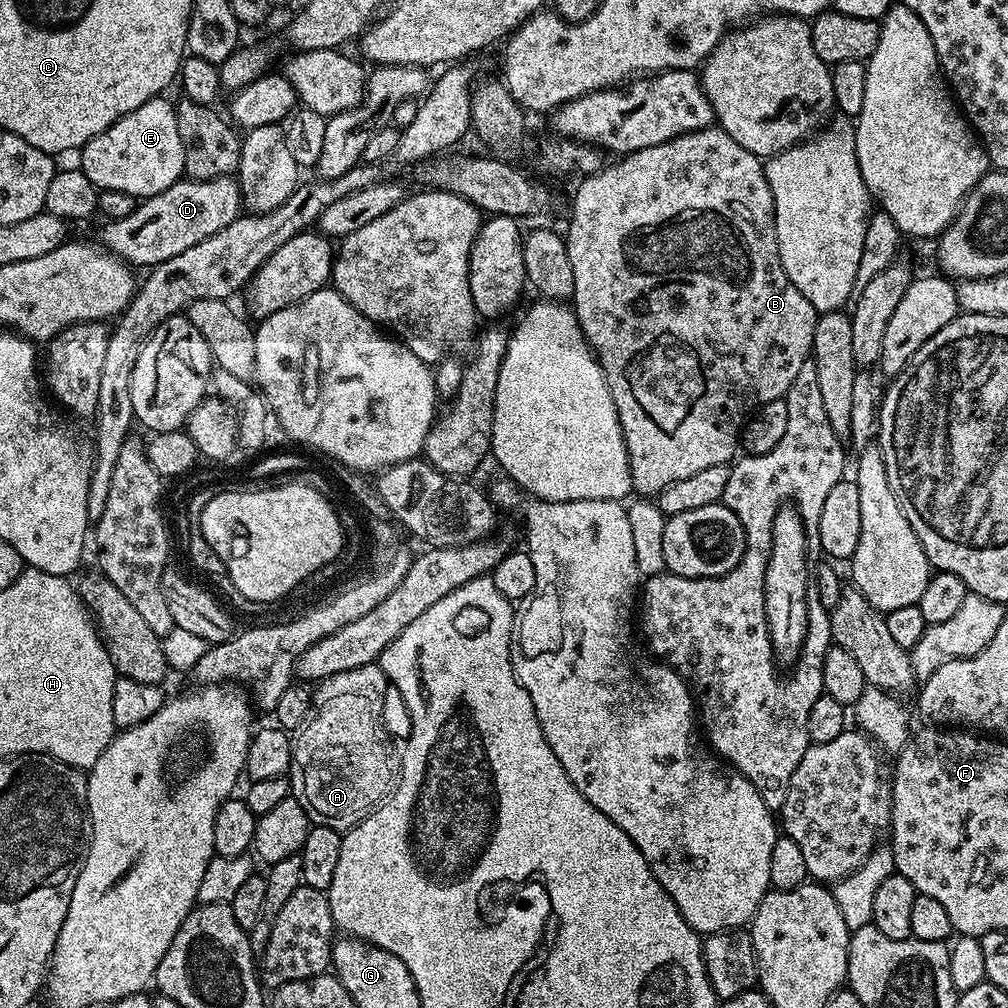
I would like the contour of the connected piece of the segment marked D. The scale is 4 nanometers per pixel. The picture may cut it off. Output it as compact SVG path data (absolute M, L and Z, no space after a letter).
M219 176L210 180L189 180L181 178L171 184L166 190L158 194L141 199L136 208L126 218L109 220L100 232L99 243L109 252L113 252L118 259L129 266L148 264L155 266L182 254L182 250L190 250L190 246L198 246L210 234L218 234L230 222L234 222L242 214L242 197L240 194L240 181L232 176Z

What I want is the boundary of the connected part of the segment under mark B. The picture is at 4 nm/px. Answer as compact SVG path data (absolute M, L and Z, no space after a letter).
M713 126L670 138L670 142L658 146L646 146L646 150L621 155L617 160L620 160L617 164L605 163L597 172L583 177L572 196L572 221L566 231L570 267L574 270L574 294L570 304L610 386L626 442L633 489L641 497L656 498L666 486L682 482L682 478L690 478L709 466L728 464L737 455L746 417L763 404L783 400L790 390L790 382L798 378L802 362L810 359L818 313L806 298L802 298L798 286L790 282L782 266L778 254L774 194L761 157L750 154L746 146L738 146L730 134Z

